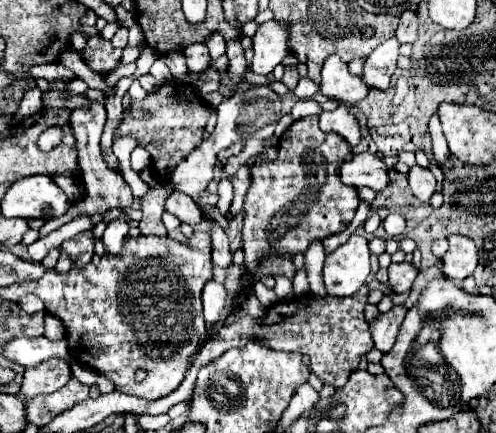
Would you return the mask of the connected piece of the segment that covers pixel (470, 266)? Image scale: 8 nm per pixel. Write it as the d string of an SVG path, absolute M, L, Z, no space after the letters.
M448 236L450 248L442 258L442 270L452 280L464 280L470 276L478 266L478 248L472 238L468 236Z

